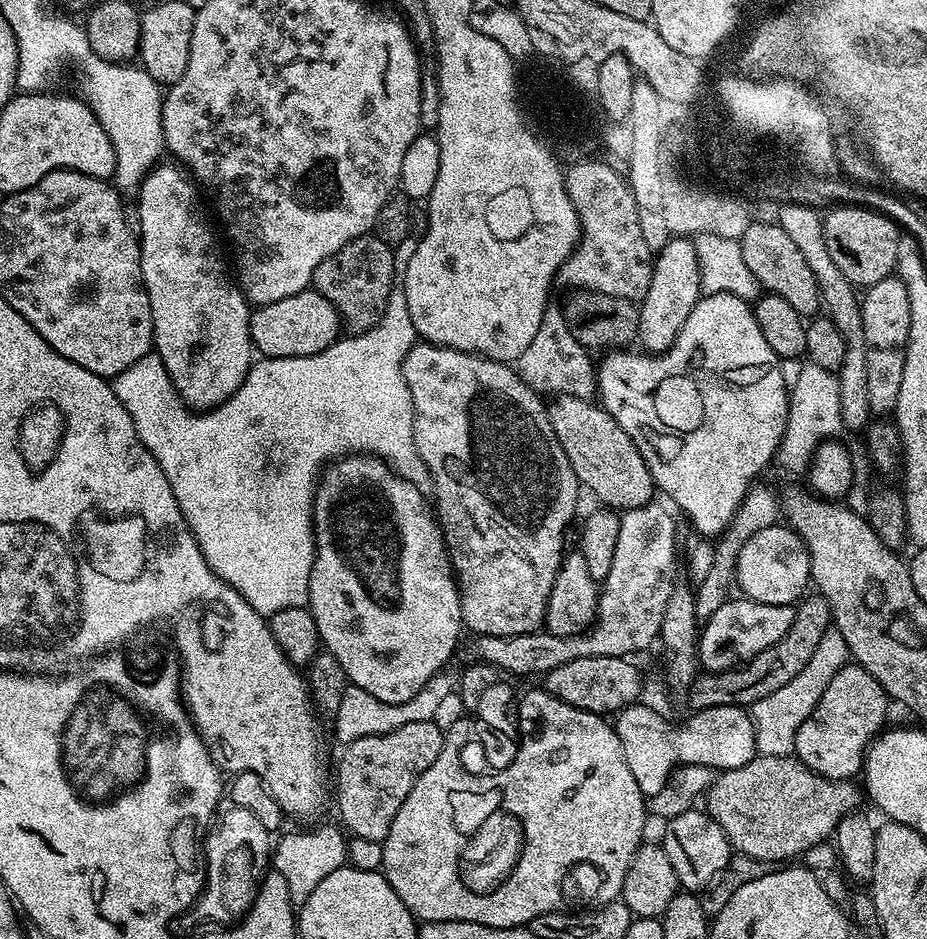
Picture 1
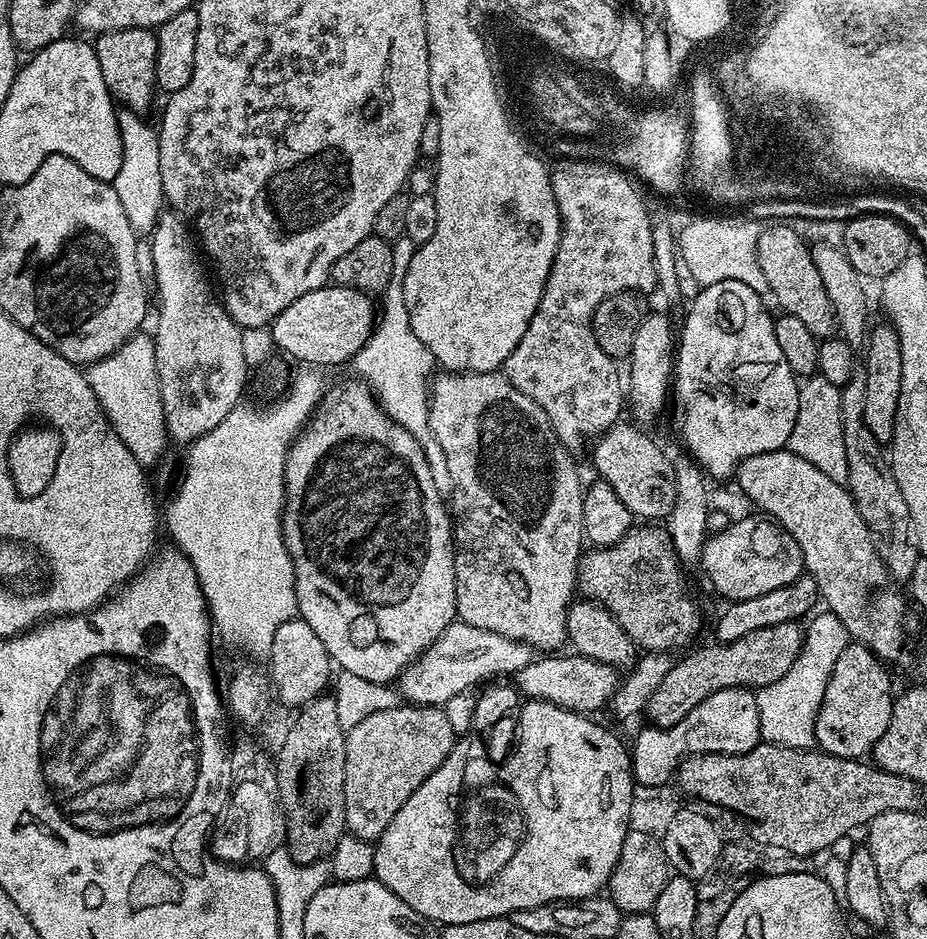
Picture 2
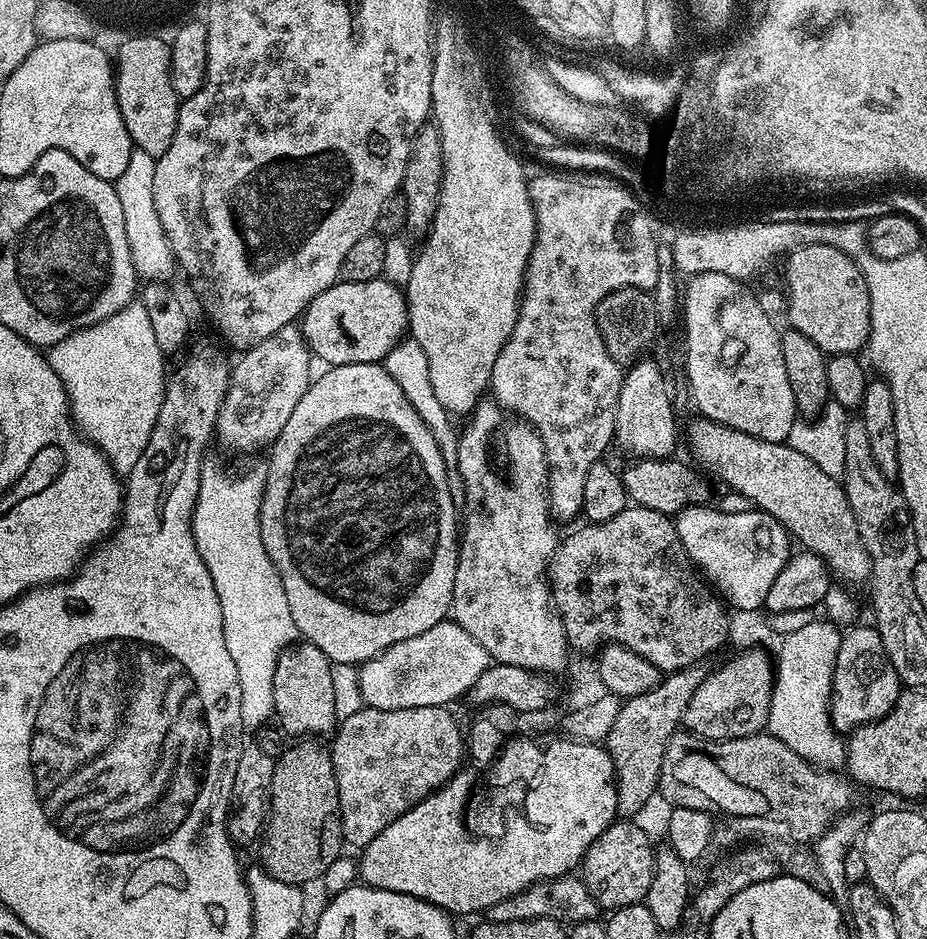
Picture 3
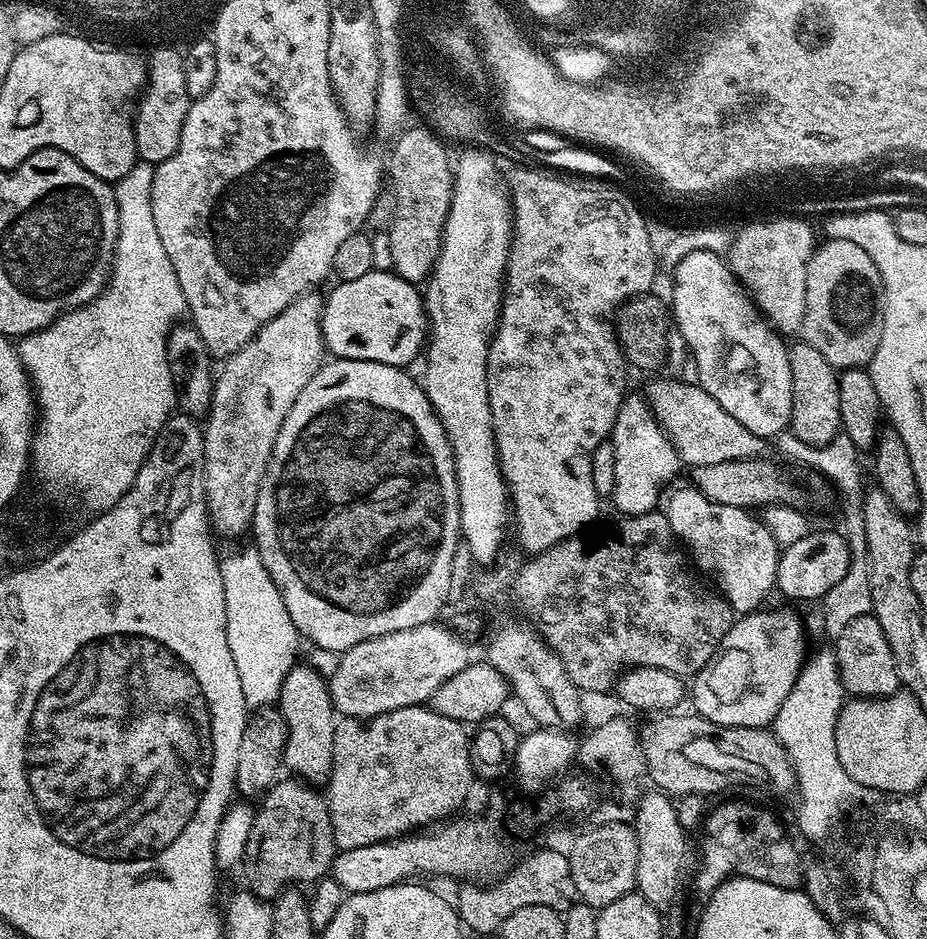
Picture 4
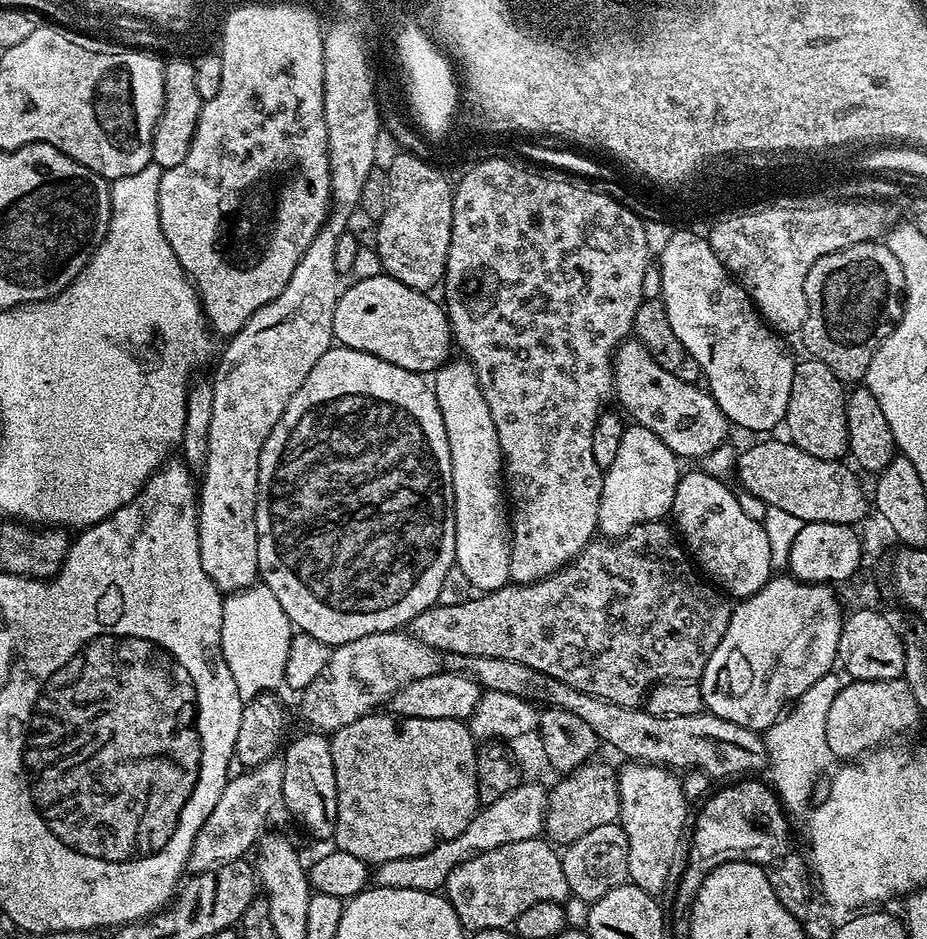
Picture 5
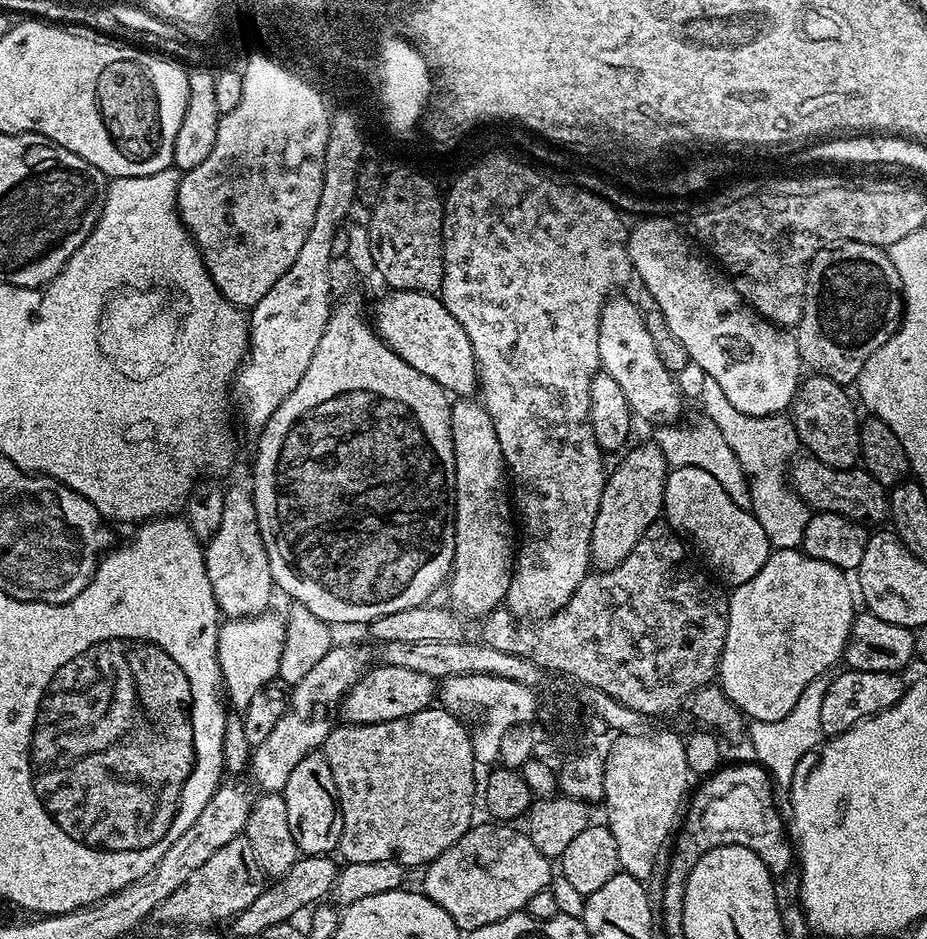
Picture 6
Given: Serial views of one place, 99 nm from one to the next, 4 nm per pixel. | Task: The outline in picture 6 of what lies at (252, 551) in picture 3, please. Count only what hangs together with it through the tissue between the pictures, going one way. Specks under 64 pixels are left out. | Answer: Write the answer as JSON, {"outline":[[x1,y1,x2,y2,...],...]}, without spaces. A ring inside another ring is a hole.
{"outline":[[303,610,295,611,289,614,289,620,284,626,278,618,263,616,238,620,230,618,224,622,225,625,223,623,217,629,216,657,219,662,222,686,229,705,231,707,233,705,236,711,243,712,258,690,279,675,282,646,294,644,296,634,306,632,306,634,334,638,333,629,326,626,323,620,318,620,316,616]]}

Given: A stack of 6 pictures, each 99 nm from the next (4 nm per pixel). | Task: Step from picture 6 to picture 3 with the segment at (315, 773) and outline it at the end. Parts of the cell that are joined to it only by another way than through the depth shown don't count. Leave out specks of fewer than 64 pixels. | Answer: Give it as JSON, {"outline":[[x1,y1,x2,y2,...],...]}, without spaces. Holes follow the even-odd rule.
{"outline":[[293,642,278,654,274,670,274,716,292,738,324,738,337,727,331,666,328,656,307,642]]}

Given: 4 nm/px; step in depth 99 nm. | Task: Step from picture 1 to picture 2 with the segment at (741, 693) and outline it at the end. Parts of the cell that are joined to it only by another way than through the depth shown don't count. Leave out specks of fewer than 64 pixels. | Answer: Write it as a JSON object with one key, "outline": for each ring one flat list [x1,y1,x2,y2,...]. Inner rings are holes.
{"outline":[[791,620,778,626,754,630,729,644,711,642,712,644,698,649,697,652,689,651,684,654,689,656,677,659,673,663,670,674,666,674,662,686,654,690,654,696,650,698,646,709,646,716,652,719,649,721,655,727,669,728,682,722,682,718,686,718,686,714,690,714,694,706,706,702,706,698,710,698,710,694,718,694,718,690,727,688,759,690,778,682,778,678,782,678,782,674,786,674,786,670,794,666,804,645,804,630,803,623]]}

